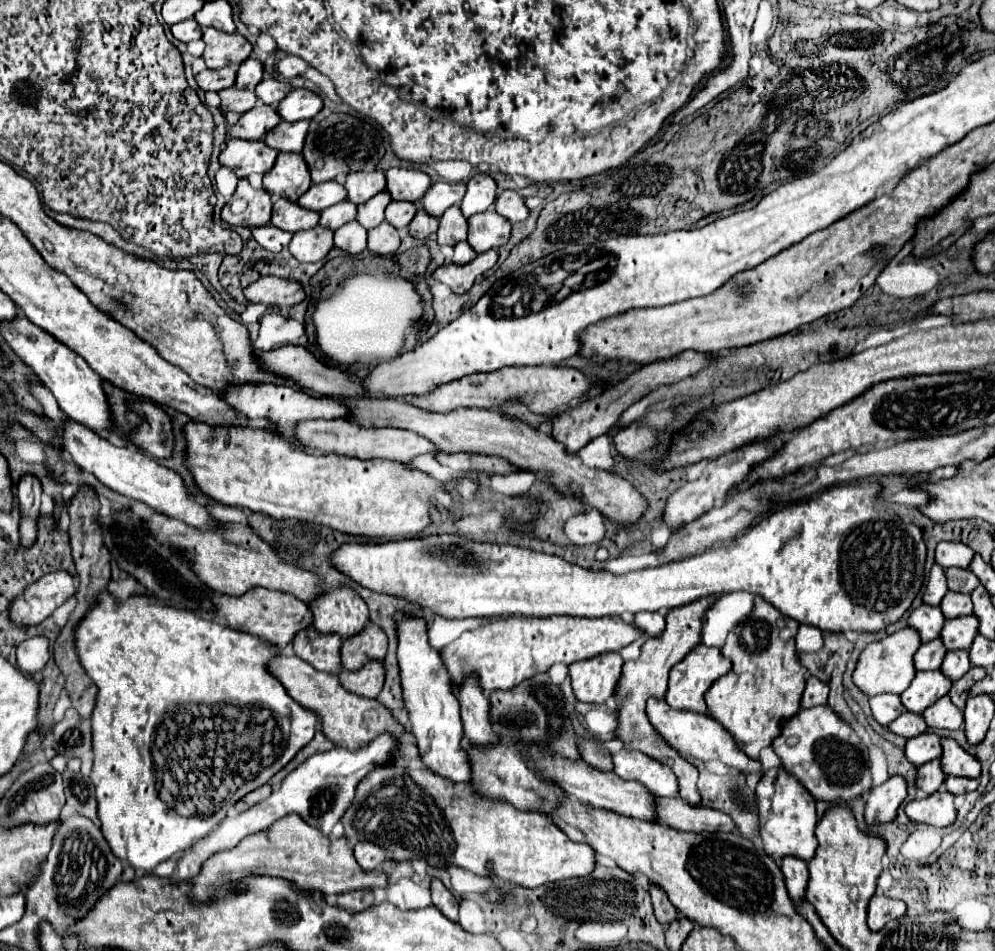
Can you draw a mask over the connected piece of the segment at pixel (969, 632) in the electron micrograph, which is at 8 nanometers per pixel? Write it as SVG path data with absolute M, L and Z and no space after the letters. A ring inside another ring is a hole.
M974 615L970 617L958 617L944 623L944 629L940 633L940 641L948 651L956 649L968 649L972 639L978 633L978 619Z

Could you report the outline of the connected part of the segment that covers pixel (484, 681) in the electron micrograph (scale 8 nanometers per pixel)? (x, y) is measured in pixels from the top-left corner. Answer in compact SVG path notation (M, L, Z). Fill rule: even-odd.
M556 615L548 619L494 619L478 629L462 633L454 643L442 649L440 657L456 685L462 685L470 675L478 675L478 685L482 691L504 689L520 685L524 679L530 679L536 673L548 671L554 663L576 663L582 659L596 657L606 651L620 651L622 647L634 643L644 633L638 631L634 623L626 623L614 617L568 617Z

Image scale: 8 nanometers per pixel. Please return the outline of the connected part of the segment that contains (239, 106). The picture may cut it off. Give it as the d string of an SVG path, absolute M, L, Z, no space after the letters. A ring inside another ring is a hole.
M228 87L224 91L218 93L220 99L222 99L222 111L228 113L228 111L234 111L238 115L250 111L254 105L256 105L256 95L252 91L246 91L246 89L236 89L236 87Z

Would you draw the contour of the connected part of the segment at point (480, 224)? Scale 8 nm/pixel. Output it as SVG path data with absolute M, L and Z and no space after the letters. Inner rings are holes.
M492 207L484 213L468 217L468 243L476 253L498 249L510 239L510 223L500 217Z

